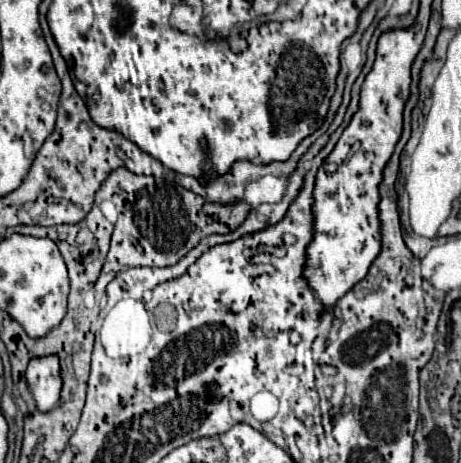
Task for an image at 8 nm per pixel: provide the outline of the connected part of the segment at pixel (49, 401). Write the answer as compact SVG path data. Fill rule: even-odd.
M39 356L33 358L25 372L27 384L33 392L37 410L51 412L61 402L63 378L61 378L61 364L57 356Z

